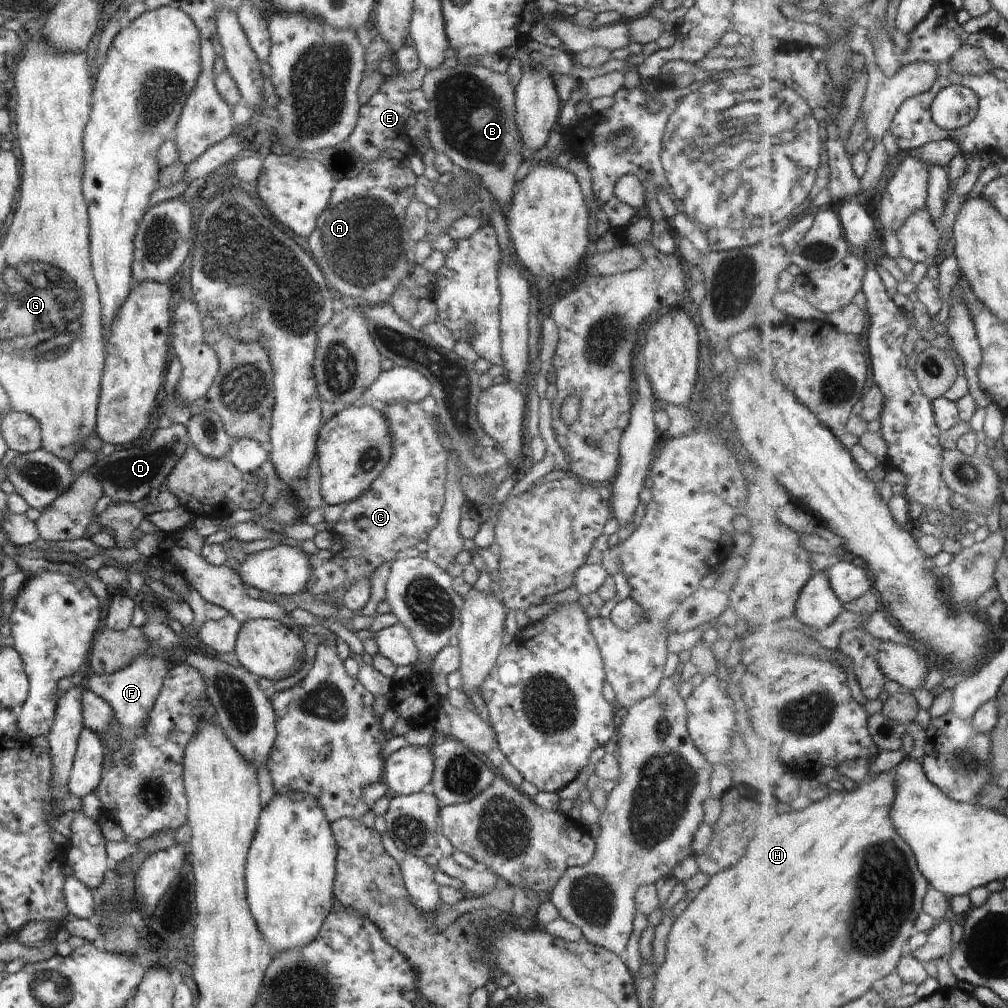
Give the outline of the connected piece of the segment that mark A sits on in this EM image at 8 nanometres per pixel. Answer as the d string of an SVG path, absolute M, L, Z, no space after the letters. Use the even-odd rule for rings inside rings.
M398 150L383 152L383 155L380 156L378 160L374 160L374 162L366 162L358 176L338 181L332 192L330 202L328 202L328 208L326 208L324 212L320 214L320 217L316 222L316 228L314 228L314 232L312 232L308 238L308 248L310 248L309 255L315 261L315 264L320 272L322 272L322 276L324 276L326 285L329 289L334 289L334 291L343 296L349 296L350 303L356 304L365 302L366 304L372 306L388 302L390 296L392 296L394 292L398 290L398 288L400 288L400 290L402 290L402 288L404 288L404 290L408 288L408 292L412 292L412 296L414 296L416 300L431 297L432 292L436 290L436 280L438 280L438 274L434 274L434 272L428 272L428 270L426 270L426 268L422 268L421 265L410 263L406 257L408 250L412 250L412 248L415 249L415 242L409 236L406 223L406 214L408 204L410 204L411 201L415 198L416 182L417 177L411 170L410 160Z

